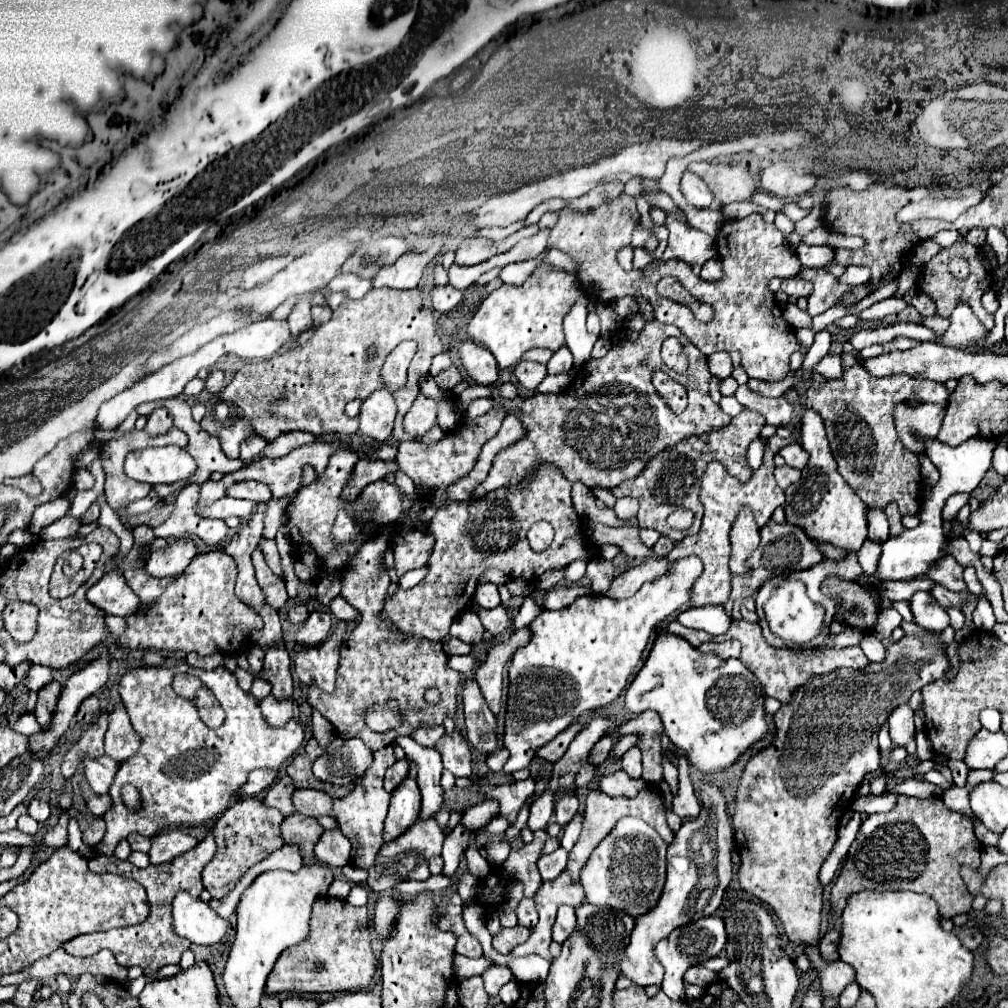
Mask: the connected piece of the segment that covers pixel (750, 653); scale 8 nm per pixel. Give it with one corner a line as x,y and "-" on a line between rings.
732,621
728,633
720,635
722,641
726,639
738,639
742,643
742,653
740,653
740,661
760,679
760,683
766,689
768,697
774,697
782,703
790,701
790,695
796,687
804,685
810,677
814,675
824,675
828,671
834,671
838,667
852,667
852,669
860,669
868,665
868,657
862,653
860,647
844,647
840,651
834,649
824,649
824,651
816,651
816,649
788,649
788,647
772,647
766,643
764,635
762,635
762,627
758,623
750,623
750,621

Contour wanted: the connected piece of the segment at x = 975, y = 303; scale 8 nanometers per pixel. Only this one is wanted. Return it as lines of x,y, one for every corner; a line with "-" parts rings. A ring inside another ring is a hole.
960,237
952,247
942,249
940,253
936,253
936,255
920,269
920,279
918,279
920,291
924,291
924,293
934,301
934,305
936,305
936,315
948,317
948,315
952,313
952,309
954,309
958,303
966,303
966,305
972,307
972,311
976,313
976,317
980,317
982,323
984,323
986,327
990,327
990,329
994,327
994,315
990,315
988,311
984,311
980,299
982,299
982,293
984,293
986,289
992,289
992,285
994,285
994,275
992,275
992,271
988,271
988,269
984,267
982,257
980,257
980,253
978,253
978,247
976,247
976,245
970,245
964,237
-
948,255
962,255
962,257
966,257
966,259
970,261
970,275
968,275
968,279
958,281
958,279
952,277
952,273
948,271

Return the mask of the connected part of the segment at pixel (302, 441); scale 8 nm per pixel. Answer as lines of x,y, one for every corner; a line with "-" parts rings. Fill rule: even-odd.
300,431
284,433
284,435
280,435
274,443
268,443
266,451
264,451
260,457
282,457
282,455
286,455
288,451
292,451
292,449
298,447
298,445
332,443
332,441
338,441
338,435
336,435
336,433
324,435
324,437
316,437
316,435
312,435
312,433
300,433

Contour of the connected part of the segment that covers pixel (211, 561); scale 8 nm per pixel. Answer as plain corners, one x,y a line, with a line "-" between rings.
148,525
136,527
134,529
134,547
128,553
128,557
124,557
120,563
126,583
140,595
140,601
144,603
142,613
126,617
128,631
122,635
122,647
168,649
168,651
186,651
186,653
196,651
198,655
210,655
216,651
222,651
222,653
236,651
238,655
248,653
248,649
252,647
252,641
248,639
248,631
252,631
252,627
260,627
260,617
234,595
234,583
236,583
236,575
238,575
238,567
236,567
234,559
224,551
208,551
208,553
196,555
192,559
190,567
186,569
186,573
172,577
172,579
152,579
144,571
144,565
138,563
140,545
144,545
148,549
148,545
152,541
154,541
152,527
148,527

